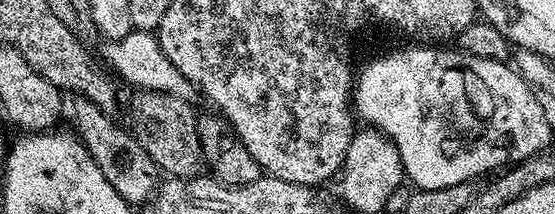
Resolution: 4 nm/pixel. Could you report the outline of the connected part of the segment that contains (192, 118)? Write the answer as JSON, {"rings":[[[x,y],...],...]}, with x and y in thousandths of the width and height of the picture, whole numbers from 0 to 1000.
{"rings":[[[249,425],[243,439],[234,472],[232,579],[263,720],[281,757],[294,813],[306,827],[359,822],[368,757],[357,645],[359,533],[350,528],[348,486],[301,435]]]}

